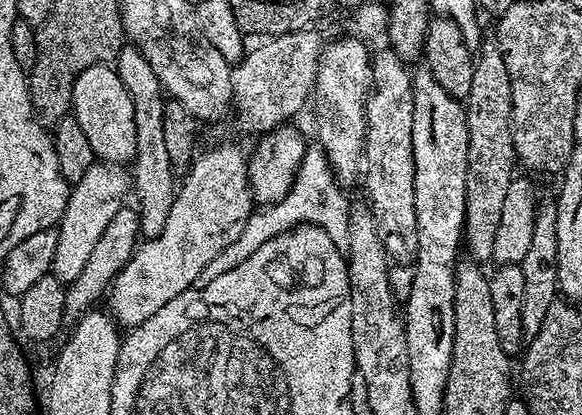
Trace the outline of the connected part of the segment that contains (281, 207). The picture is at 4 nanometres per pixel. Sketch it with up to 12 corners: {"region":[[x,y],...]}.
{"region":[[317,145],[280,201],[255,210],[211,261],[217,273],[311,223],[348,245],[347,192]]}

